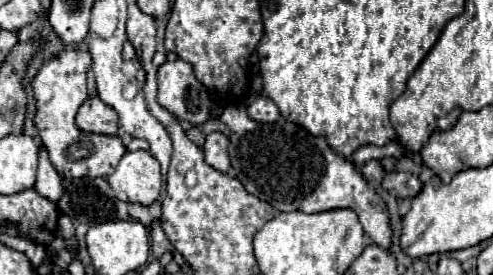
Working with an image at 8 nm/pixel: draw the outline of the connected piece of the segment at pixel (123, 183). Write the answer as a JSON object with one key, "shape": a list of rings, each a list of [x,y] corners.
{"shape":[[[127,151],[107,181],[117,199],[147,207],[161,193],[159,169],[159,161],[149,151]]]}

